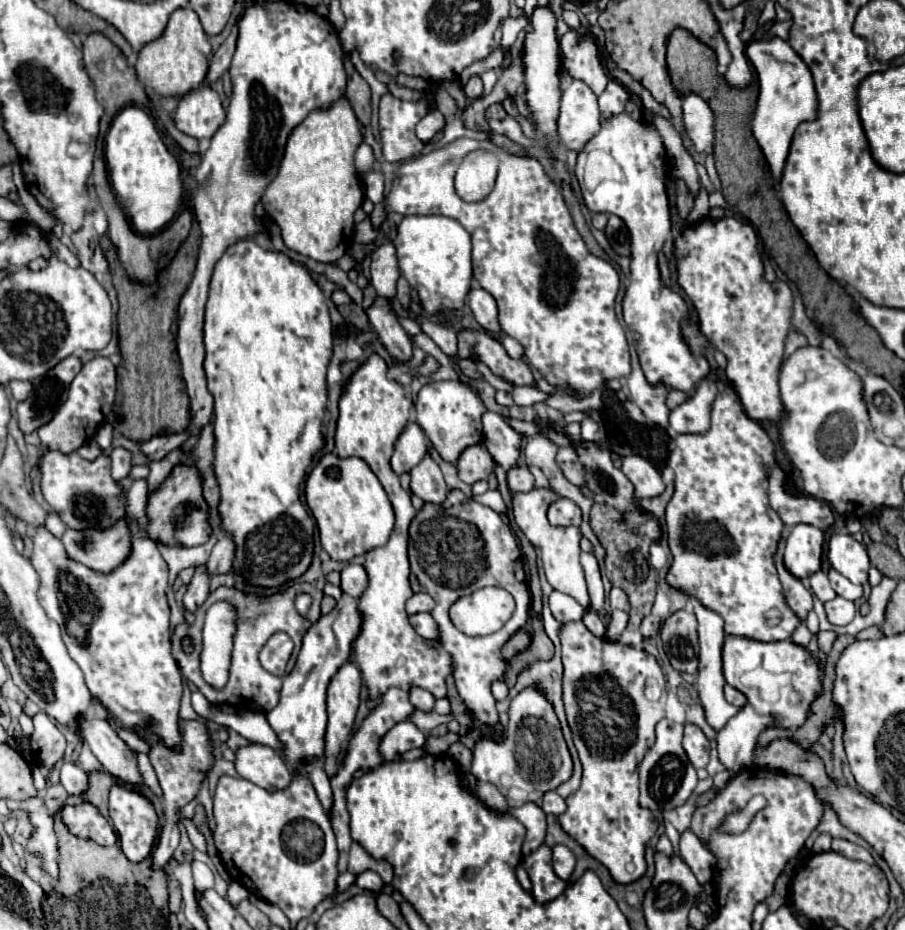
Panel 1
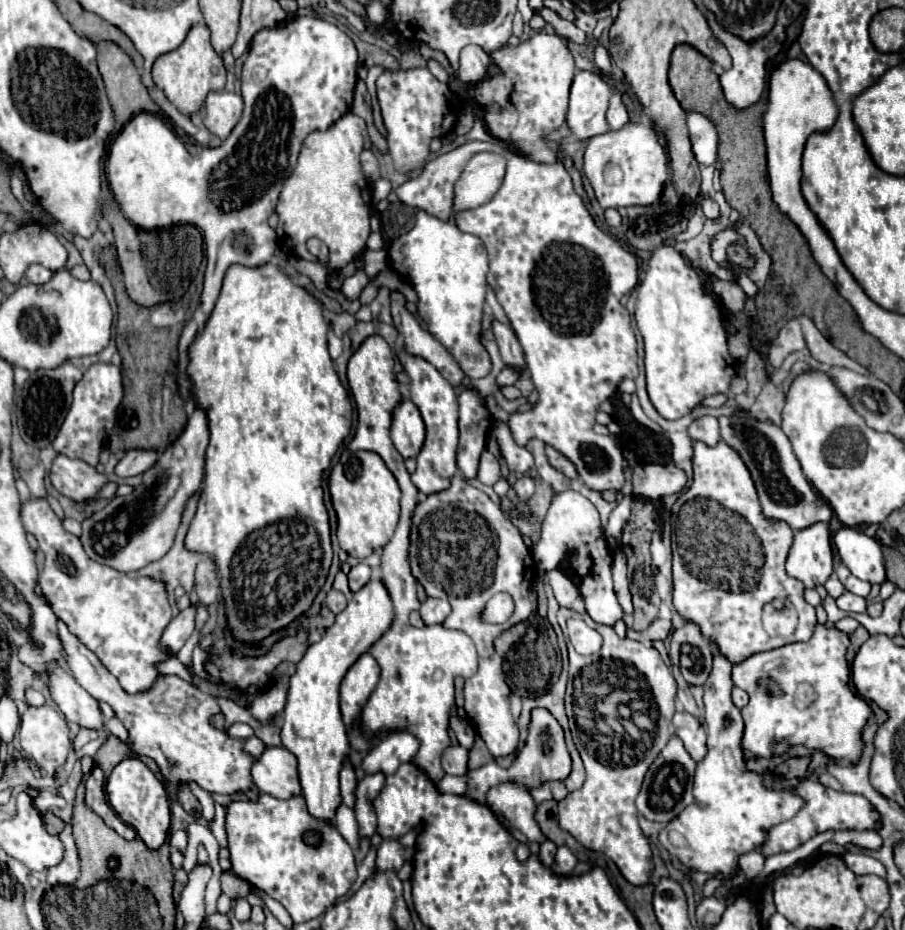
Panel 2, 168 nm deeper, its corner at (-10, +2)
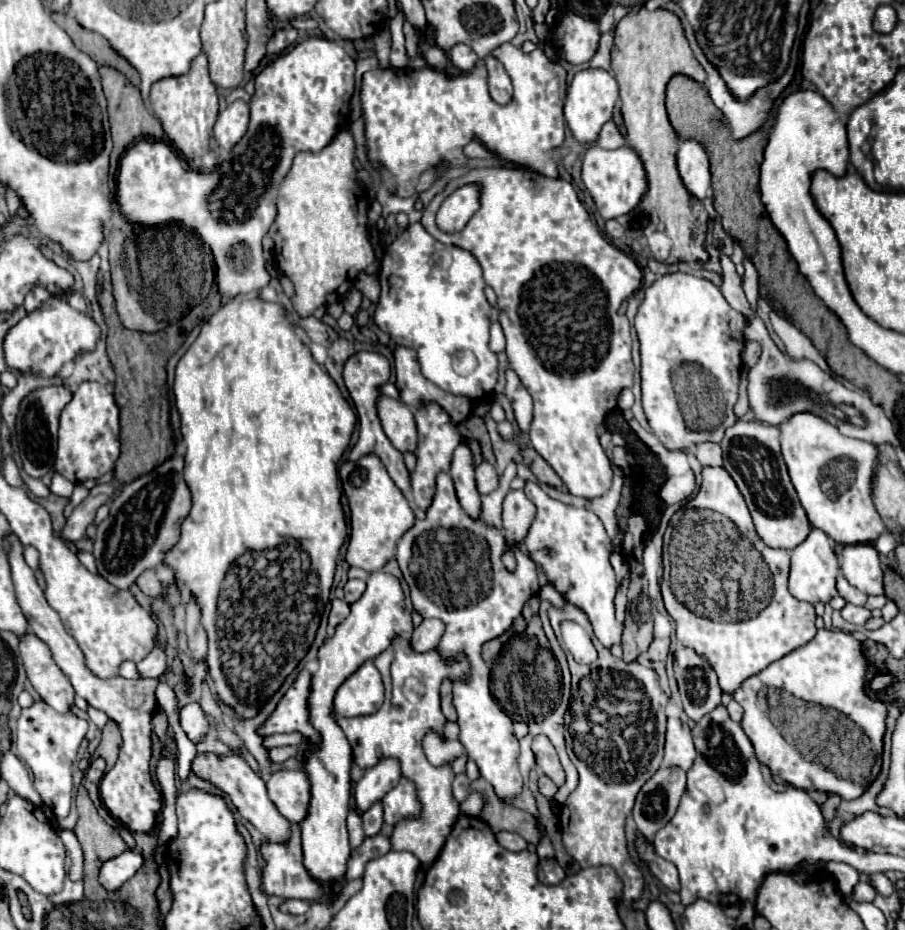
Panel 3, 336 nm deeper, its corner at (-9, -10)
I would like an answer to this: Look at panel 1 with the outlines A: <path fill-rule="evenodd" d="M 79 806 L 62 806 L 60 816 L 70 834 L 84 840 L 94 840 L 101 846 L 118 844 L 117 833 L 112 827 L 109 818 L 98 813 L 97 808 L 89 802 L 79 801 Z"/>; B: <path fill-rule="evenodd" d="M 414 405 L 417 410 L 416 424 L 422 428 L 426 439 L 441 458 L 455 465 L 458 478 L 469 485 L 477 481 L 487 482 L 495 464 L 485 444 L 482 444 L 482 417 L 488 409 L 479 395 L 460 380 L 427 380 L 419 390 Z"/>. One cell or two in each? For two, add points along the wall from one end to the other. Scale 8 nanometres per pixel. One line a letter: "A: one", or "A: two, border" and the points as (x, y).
A: one
B: two, border (481, 443), (469, 445), (458, 456), (454, 464)

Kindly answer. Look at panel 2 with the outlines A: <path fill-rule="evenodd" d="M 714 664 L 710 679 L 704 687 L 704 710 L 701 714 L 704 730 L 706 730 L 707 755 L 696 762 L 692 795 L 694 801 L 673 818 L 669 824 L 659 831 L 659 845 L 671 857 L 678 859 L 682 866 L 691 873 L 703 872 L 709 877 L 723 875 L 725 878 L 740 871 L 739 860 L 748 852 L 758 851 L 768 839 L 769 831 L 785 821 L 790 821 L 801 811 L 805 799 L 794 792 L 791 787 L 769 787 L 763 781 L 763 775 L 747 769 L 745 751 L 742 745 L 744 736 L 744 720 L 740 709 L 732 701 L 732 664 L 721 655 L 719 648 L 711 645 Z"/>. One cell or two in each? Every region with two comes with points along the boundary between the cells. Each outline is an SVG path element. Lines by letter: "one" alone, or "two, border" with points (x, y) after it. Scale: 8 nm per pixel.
A: one

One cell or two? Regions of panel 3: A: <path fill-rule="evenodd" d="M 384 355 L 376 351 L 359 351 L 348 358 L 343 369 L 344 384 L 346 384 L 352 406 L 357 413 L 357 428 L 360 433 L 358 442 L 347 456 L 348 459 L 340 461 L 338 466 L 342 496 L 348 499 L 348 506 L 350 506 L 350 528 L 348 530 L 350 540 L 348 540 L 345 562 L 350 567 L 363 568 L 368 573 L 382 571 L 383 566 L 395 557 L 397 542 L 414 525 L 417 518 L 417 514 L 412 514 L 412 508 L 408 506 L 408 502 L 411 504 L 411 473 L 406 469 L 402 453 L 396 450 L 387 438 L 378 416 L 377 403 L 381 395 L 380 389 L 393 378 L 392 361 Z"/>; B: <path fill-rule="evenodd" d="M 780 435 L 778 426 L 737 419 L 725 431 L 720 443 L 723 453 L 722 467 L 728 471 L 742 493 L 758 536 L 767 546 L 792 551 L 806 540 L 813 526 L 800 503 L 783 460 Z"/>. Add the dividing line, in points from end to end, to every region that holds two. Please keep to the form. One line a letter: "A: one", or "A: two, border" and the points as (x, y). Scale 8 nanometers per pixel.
A: two, border (348, 459), (355, 460), (368, 453), (373, 453), (379, 459), (393, 483), (409, 498)
B: one

